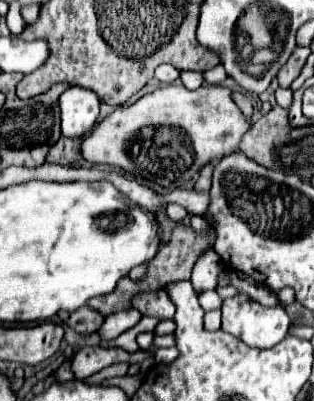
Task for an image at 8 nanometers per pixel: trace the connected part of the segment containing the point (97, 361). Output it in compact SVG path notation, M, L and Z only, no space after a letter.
M82 346L70 364L70 370L76 380L84 382L88 376L100 372L106 366L112 366L116 362L130 362L130 364L142 364L142 372L146 372L154 360L148 356L148 352L138 350L134 354L124 352L122 348L100 348L100 346Z

